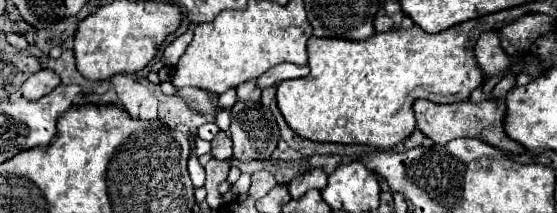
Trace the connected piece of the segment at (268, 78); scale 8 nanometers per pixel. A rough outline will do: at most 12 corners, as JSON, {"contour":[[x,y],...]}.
{"contour":[[280,63],[260,75],[258,87],[278,85],[286,79],[306,77],[308,65]]}

